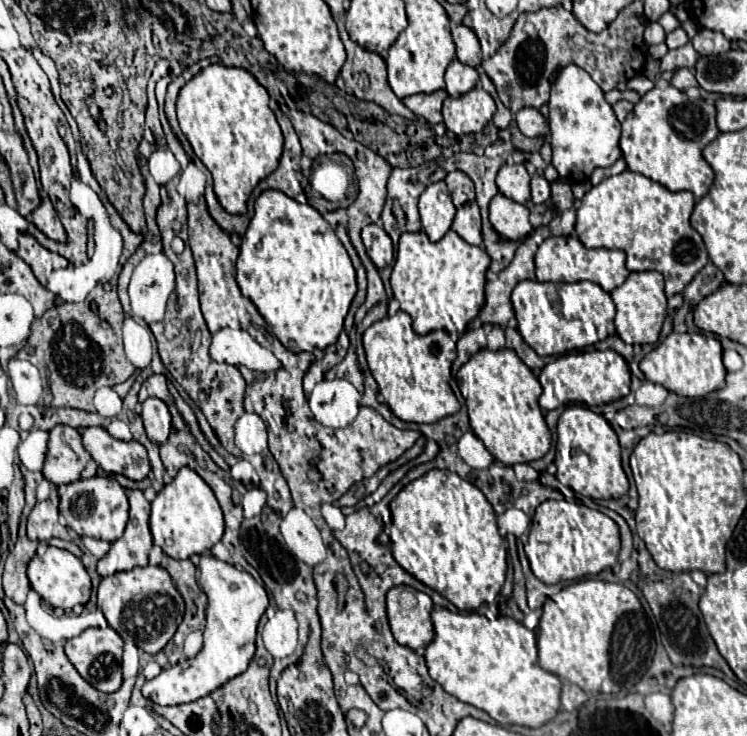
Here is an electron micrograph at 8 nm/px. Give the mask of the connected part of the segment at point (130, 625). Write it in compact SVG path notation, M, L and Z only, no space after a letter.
M145 566L145 568L133 568L129 572L117 572L113 576L105 576L99 584L99 592L97 592L97 606L101 608L101 612L105 614L109 626L123 638L129 640L133 638L133 642L143 648L149 654L157 654L159 650L165 648L165 644L171 640L171 636L175 634L179 622L183 620L183 612L185 612L185 604L181 594L177 592L169 572L161 566Z

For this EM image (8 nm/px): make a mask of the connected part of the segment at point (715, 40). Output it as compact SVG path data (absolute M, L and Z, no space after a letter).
M701 28L691 42L693 42L695 50L697 50L701 56L725 54L725 52L731 50L731 42L729 42L721 32L715 32L715 30L705 30L705 28Z

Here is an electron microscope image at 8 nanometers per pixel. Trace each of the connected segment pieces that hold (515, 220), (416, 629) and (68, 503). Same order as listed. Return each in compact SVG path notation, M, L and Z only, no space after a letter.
M497 194L489 204L489 222L503 240L517 242L533 232L529 222L529 208L513 202L511 198L505 198L503 194Z
M395 586L387 592L387 616L395 640L411 650L433 642L433 602L427 594L409 586Z
M93 476L87 480L77 480L71 484L65 484L59 490L59 512L65 518L67 526L73 528L79 536L91 536L99 540L113 542L117 540L127 524L129 518L129 504L125 490L115 480L115 476Z

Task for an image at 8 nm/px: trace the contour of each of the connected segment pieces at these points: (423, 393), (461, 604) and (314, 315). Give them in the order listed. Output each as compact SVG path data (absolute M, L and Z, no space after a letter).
M399 310L395 316L371 324L363 334L363 346L379 392L397 418L415 424L431 424L459 412L461 406L449 386L451 364L457 358L457 348L449 332L433 330L421 336L411 328L411 316Z
M431 470L425 476L409 482L389 506L392 514L390 546L403 570L431 590L439 592L459 610L477 610L481 604L495 602L506 579L507 548L499 536L495 512L479 488L449 470Z
M265 190L255 200L255 216L245 236L241 238L237 282L241 292L251 298L251 302L265 318L269 332L275 334L279 342L295 354L311 352L315 348L325 350L329 344L337 342L343 330L343 320L357 292L355 268L351 264L351 258L327 220L313 206L301 204L279 190Z

